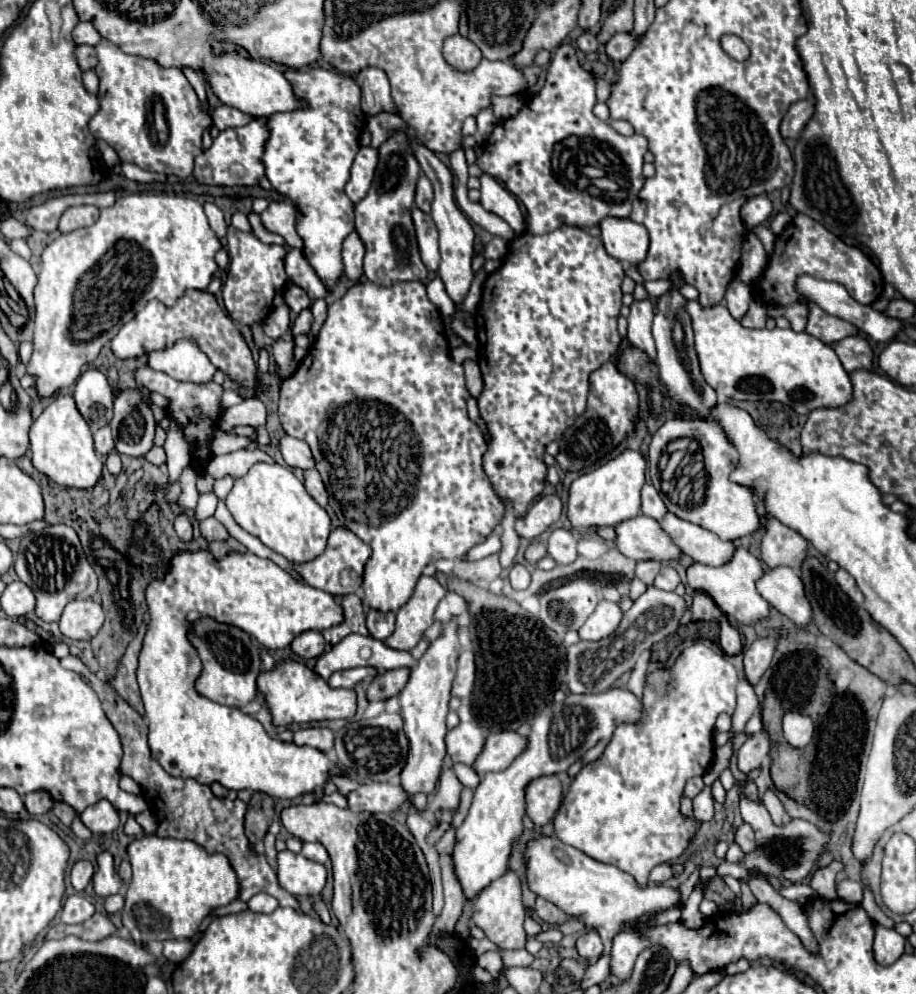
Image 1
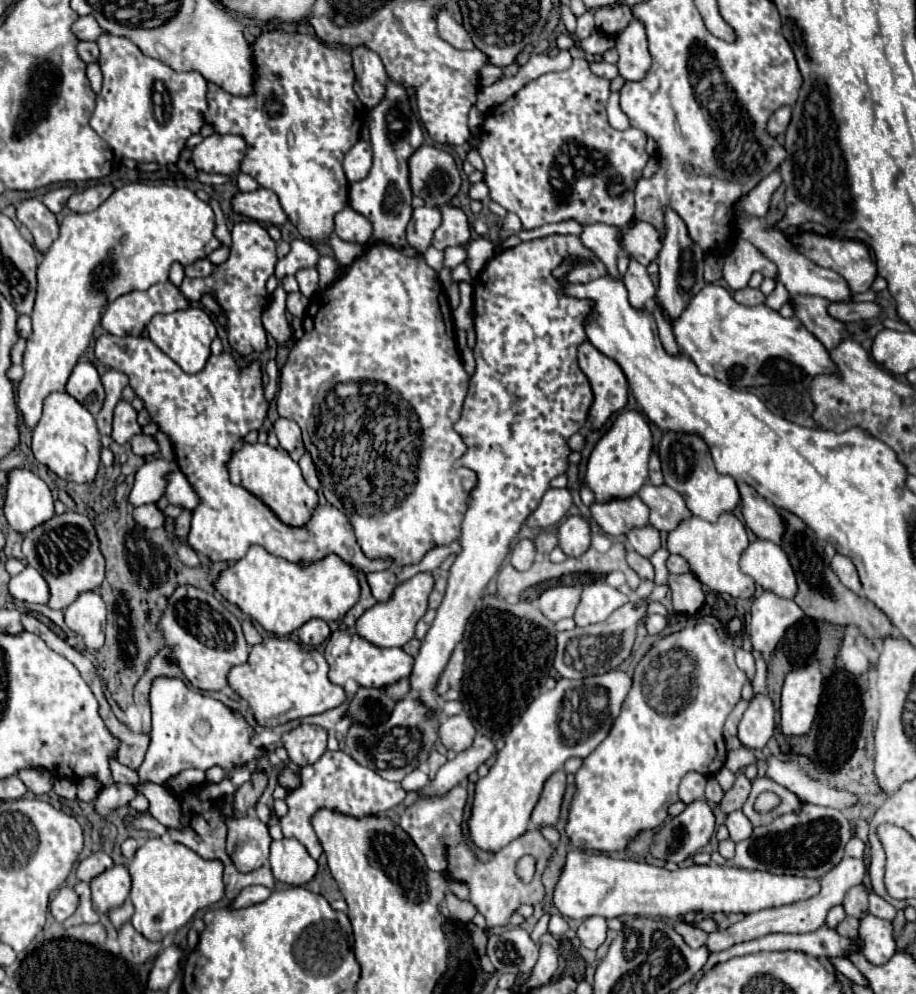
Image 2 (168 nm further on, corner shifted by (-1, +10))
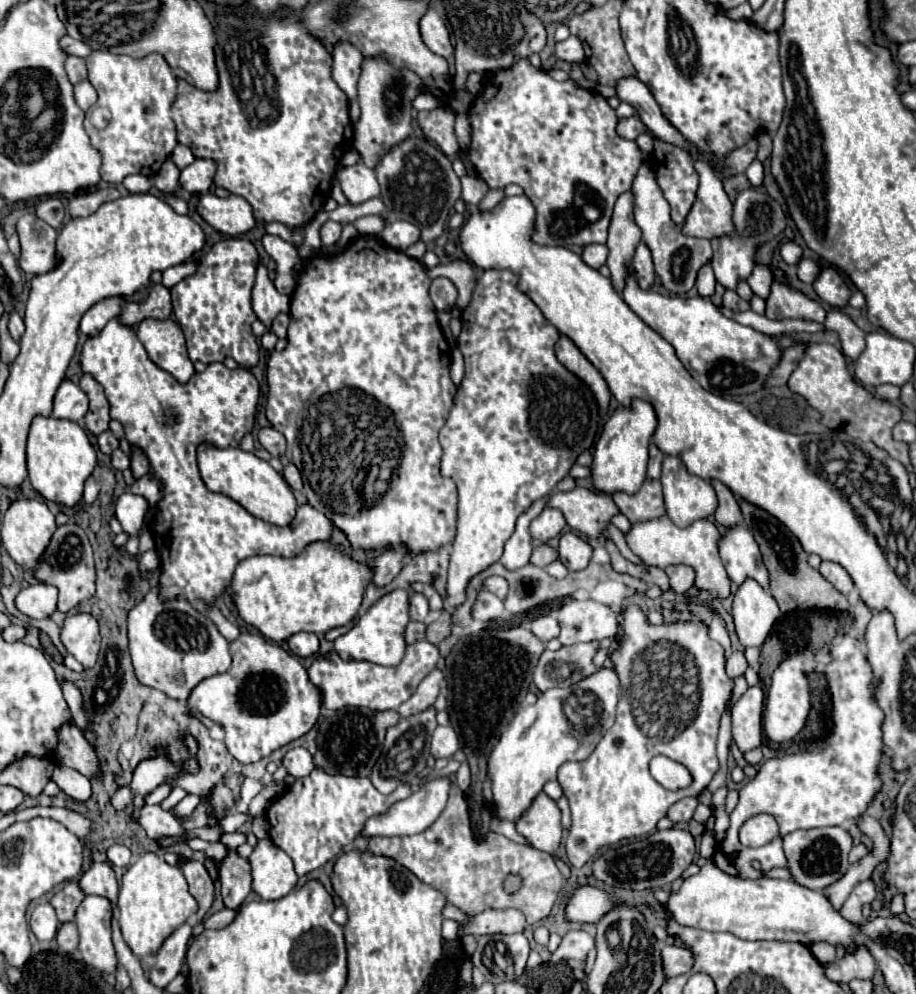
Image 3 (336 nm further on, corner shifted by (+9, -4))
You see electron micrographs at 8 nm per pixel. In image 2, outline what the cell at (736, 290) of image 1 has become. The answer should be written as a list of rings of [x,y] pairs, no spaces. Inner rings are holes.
[[[744,239],[732,241],[726,253],[726,263],[724,263],[726,283],[734,291],[744,289],[754,272],[761,272],[765,278],[775,278],[777,267],[772,265],[772,261],[766,259],[752,243]]]

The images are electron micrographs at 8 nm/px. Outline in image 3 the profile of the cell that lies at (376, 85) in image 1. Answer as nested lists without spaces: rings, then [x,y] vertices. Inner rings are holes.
[[[338,43],[332,51],[334,65],[332,65],[332,77],[338,83],[338,87],[346,93],[348,99],[356,99],[358,95],[358,79],[362,73],[362,53],[350,45],[350,43]]]

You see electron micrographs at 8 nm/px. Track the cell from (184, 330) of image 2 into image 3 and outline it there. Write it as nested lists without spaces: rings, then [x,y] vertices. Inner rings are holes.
[[[144,319],[136,329],[148,357],[178,383],[186,383],[194,375],[194,365],[186,351],[186,337],[174,319]]]

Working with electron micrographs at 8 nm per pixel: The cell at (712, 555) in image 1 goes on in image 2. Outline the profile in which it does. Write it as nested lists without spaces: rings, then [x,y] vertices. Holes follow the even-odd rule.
[[[646,483],[640,491],[638,497],[648,505],[650,517],[648,523],[656,527],[658,531],[672,531],[684,517],[690,517],[690,511],[684,503],[684,497],[674,491],[668,485],[658,485],[654,487],[652,483]]]

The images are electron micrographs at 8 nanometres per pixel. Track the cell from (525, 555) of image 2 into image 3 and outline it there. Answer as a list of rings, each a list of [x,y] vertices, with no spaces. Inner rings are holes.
[[[550,495],[538,499],[524,515],[518,517],[516,521],[516,531],[512,533],[512,537],[506,541],[504,545],[504,555],[500,559],[500,563],[510,569],[510,571],[516,571],[520,567],[524,567],[528,561],[530,561],[530,555],[532,555],[532,537],[528,533],[528,525],[530,521],[546,507],[546,503],[550,501]]]

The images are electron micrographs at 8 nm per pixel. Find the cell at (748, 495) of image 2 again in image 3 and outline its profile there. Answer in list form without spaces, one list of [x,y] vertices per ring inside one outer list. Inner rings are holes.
[[[712,481],[712,487],[718,495],[718,509],[714,513],[714,519],[722,527],[742,525],[742,511],[738,511],[738,499],[734,497],[734,493],[720,481]]]

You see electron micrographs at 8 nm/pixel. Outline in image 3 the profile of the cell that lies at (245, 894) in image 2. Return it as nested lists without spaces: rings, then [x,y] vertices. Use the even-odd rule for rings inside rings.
[[[224,907],[222,911],[210,915],[210,917],[204,921],[204,927],[206,927],[206,929],[224,929],[226,925],[230,925],[230,923],[236,919],[236,915],[238,915],[238,909],[228,909],[228,907]]]

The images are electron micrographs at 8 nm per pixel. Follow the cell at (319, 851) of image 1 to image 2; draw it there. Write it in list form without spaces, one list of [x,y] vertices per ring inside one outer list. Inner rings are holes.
[[[342,749],[326,751],[320,757],[320,761],[316,761],[314,765],[302,767],[300,779],[302,779],[302,785],[298,789],[290,791],[286,797],[288,813],[286,813],[286,817],[280,819],[280,827],[284,831],[284,837],[298,839],[308,849],[310,857],[314,857],[314,859],[318,859],[322,855],[322,845],[312,827],[312,817],[318,809],[332,809],[342,815],[360,819],[364,815],[386,813],[388,809],[396,807],[406,797],[406,791],[400,787],[400,783],[382,779],[376,771],[360,765],[356,759],[352,759]]]

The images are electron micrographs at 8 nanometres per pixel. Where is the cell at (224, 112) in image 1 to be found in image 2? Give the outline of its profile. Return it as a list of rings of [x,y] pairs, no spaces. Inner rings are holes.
[[[272,29],[272,31],[264,31],[260,37],[256,37],[252,41],[252,57],[254,57],[254,91],[246,97],[238,97],[238,95],[232,95],[224,89],[220,89],[218,85],[214,83],[208,83],[208,109],[202,113],[204,121],[210,123],[214,127],[216,133],[230,133],[230,135],[240,135],[244,141],[246,141],[246,155],[244,159],[240,161],[240,171],[250,175],[252,179],[256,179],[256,183],[264,189],[270,189],[276,193],[284,213],[288,215],[288,219],[292,221],[292,225],[302,233],[304,239],[310,239],[310,241],[324,241],[330,233],[332,233],[332,225],[334,225],[334,215],[344,209],[348,205],[348,179],[344,175],[344,169],[342,169],[342,159],[346,155],[346,151],[358,143],[360,139],[360,127],[364,123],[364,117],[366,117],[366,107],[362,105],[362,101],[358,99],[358,95],[354,93],[352,85],[354,85],[354,71],[352,71],[352,57],[350,57],[350,51],[346,49],[340,49],[340,47],[330,47],[330,45],[324,45],[324,41],[316,39],[316,37],[310,37],[306,33],[298,33],[298,31],[282,31],[282,29]]]

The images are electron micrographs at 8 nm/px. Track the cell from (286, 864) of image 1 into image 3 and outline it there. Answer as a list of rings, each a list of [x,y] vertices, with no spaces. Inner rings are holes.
[[[260,839],[248,861],[252,865],[252,889],[262,899],[280,899],[298,883],[292,859],[278,851],[270,839]]]

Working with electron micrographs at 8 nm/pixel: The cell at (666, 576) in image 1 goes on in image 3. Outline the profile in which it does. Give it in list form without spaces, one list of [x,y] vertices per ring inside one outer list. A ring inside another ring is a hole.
[[[670,565],[666,567],[670,587],[676,593],[686,593],[694,583],[694,571],[688,565]]]

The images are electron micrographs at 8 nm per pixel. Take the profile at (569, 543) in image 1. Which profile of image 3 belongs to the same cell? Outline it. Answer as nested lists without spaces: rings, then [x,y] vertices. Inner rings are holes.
[[[564,533],[560,537],[560,545],[558,545],[558,559],[564,563],[564,567],[568,571],[582,571],[586,569],[588,561],[590,561],[590,553],[592,547],[578,535],[574,533]]]

